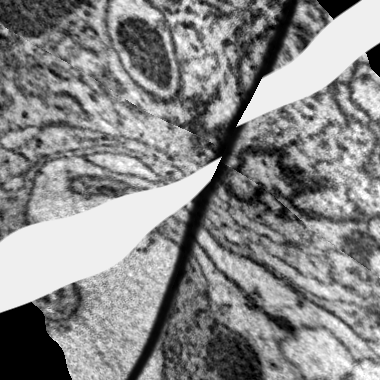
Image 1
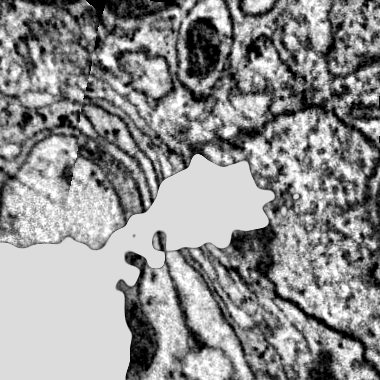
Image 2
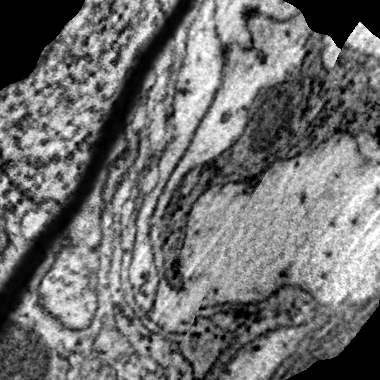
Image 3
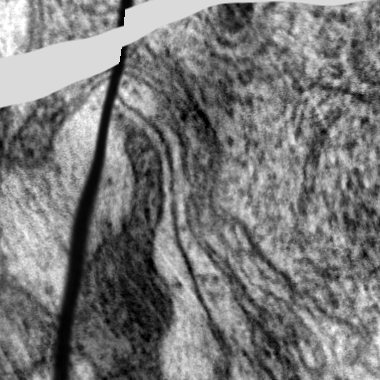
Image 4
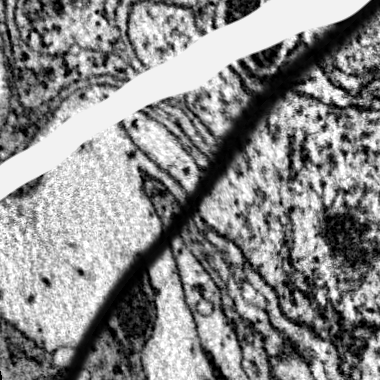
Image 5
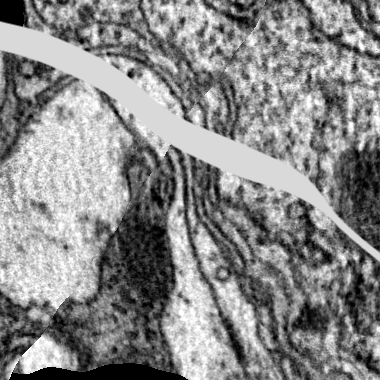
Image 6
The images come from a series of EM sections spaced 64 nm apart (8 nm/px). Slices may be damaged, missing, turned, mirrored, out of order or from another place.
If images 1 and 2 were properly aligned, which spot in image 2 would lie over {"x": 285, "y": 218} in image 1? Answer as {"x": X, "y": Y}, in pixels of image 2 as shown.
{"x": 246, "y": 258}

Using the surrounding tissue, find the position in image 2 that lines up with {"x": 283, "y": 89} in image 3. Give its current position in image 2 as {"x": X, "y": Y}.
{"x": 141, "y": 358}

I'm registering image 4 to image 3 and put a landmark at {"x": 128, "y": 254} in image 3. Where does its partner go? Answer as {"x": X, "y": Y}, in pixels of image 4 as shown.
{"x": 163, "y": 103}

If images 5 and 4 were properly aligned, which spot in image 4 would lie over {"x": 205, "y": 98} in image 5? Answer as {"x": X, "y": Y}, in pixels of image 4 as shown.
{"x": 181, "y": 50}

